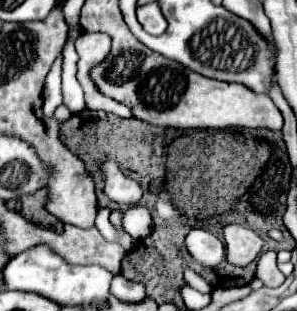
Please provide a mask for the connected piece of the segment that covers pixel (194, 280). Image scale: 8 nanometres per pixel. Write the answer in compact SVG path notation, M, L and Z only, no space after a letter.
M188 269L186 273L184 273L184 279L188 281L188 285L190 287L194 287L194 289L198 289L200 293L212 293L212 285L210 283L206 283L200 275L196 275L192 269Z

